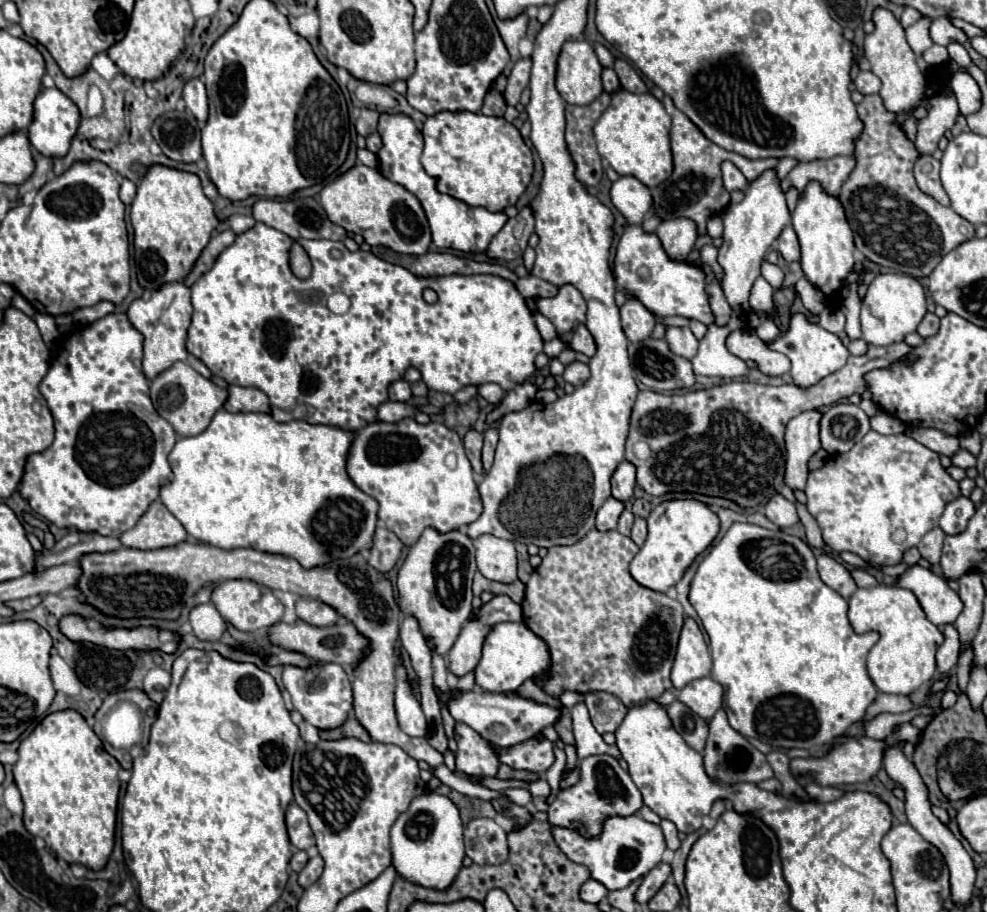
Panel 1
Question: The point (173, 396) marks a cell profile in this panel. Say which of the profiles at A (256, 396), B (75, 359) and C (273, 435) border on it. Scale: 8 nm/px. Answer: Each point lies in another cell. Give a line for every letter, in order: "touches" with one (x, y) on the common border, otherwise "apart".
A: touches (227, 398)
B: touches (159, 414)
C: touches (205, 428)

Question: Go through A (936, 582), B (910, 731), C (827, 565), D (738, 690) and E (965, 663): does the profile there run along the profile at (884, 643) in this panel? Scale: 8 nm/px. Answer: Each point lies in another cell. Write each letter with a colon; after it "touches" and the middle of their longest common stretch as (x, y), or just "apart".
A: touches (920, 605)
B: apart
C: touches (852, 594)
D: touches (869, 650)
E: apart

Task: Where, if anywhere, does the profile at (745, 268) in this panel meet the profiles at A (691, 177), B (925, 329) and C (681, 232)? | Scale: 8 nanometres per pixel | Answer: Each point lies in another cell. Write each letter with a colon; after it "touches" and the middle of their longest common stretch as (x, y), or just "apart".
A: touches (724, 208)
B: apart
C: apart

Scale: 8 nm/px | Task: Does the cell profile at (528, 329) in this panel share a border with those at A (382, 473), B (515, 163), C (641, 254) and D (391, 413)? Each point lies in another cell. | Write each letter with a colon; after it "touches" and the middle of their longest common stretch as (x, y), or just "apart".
A: touches (366, 425)
B: apart
C: apart
D: touches (378, 407)

